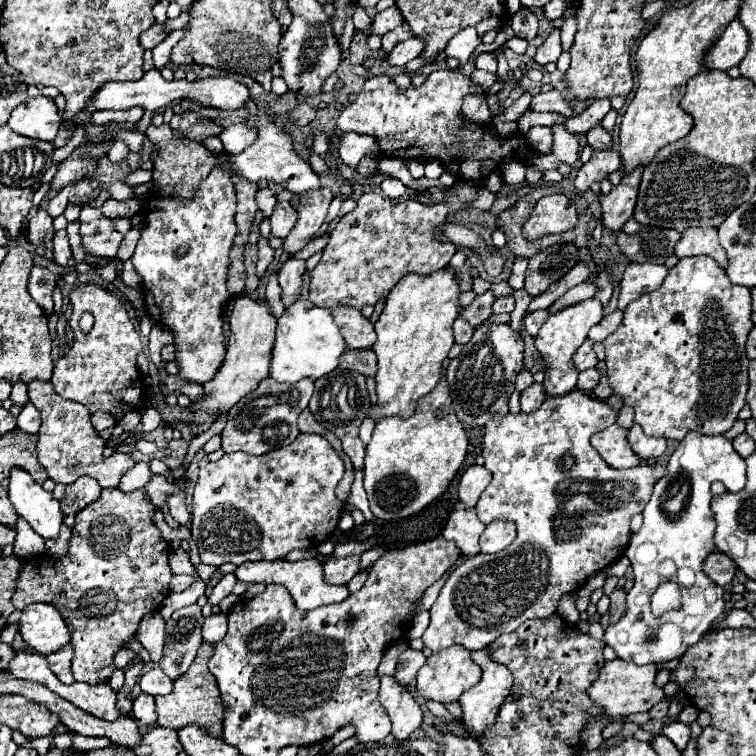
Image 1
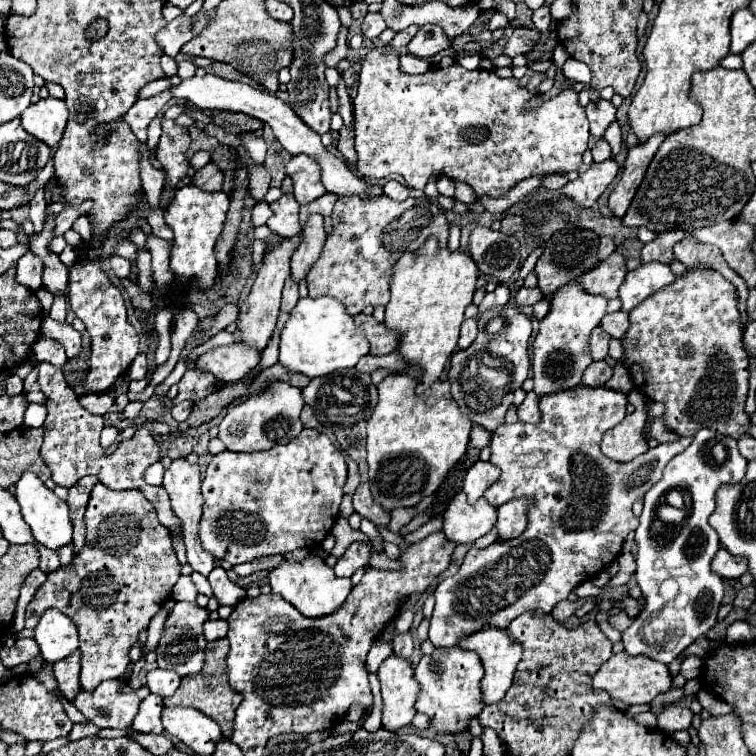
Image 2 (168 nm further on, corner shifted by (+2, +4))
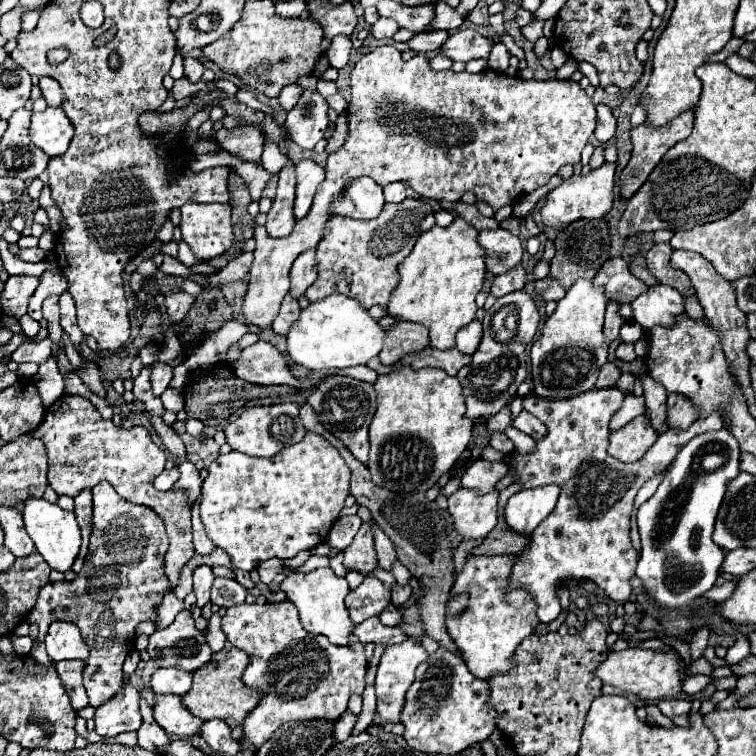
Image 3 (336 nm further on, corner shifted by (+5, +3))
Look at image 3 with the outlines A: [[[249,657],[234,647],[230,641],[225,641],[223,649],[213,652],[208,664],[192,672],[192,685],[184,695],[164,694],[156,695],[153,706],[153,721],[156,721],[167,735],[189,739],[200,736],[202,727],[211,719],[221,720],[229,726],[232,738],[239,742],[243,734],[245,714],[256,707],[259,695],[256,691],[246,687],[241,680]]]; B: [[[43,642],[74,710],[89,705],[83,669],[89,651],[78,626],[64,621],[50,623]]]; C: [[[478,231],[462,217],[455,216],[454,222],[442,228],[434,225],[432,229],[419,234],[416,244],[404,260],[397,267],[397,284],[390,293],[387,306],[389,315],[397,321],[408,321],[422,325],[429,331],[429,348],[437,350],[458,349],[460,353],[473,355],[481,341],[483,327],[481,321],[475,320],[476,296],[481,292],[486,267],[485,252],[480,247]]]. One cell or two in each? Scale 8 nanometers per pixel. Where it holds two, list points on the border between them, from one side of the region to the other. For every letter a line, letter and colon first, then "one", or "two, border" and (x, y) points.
A: two, border (181, 696), (183, 705), (190, 712), (205, 721)
B: two, border (84, 661), (79, 658), (63, 659), (54, 665)
C: two, border (474, 320), (472, 319), (468, 322), (455, 335), (455, 347)

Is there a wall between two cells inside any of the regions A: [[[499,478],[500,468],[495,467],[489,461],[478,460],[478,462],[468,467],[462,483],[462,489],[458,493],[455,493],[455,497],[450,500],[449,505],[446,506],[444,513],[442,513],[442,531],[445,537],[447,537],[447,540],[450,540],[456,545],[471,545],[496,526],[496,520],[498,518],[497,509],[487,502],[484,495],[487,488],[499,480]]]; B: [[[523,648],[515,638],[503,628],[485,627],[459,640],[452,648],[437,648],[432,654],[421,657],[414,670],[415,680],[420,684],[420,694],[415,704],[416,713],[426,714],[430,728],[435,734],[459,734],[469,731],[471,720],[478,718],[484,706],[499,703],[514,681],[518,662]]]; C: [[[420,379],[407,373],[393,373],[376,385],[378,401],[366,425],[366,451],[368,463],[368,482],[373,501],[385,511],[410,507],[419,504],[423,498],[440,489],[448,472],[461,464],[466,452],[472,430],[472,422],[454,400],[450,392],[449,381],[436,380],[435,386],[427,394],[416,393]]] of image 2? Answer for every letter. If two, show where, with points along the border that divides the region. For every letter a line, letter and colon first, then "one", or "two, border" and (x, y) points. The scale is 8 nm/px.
A: two, border (460, 490), (470, 502), (483, 497)
B: two, border (455, 645), (474, 651), (478, 655), (483, 668), (479, 686), (482, 699), (486, 704)
C: one

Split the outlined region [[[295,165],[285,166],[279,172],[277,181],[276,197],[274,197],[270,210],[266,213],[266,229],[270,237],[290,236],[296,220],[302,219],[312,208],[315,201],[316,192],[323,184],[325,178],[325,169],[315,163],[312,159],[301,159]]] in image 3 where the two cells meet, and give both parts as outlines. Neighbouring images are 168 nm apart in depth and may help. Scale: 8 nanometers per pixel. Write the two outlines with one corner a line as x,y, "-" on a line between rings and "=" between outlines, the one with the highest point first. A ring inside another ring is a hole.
301,159
295,163
295,203
293,207
296,220
302,219
312,208
316,192
323,184
325,169
312,159
=
285,166
279,172
276,197
274,197
270,210
266,213
266,229
270,237
290,236
295,227
296,216
293,207
295,203
295,166

